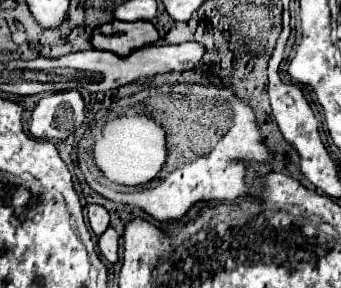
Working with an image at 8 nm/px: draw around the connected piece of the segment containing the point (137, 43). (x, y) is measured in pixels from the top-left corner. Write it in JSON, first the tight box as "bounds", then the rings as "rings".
{"bounds":[91,21,159,53],"rings":[[[109,21],[105,25],[99,25],[91,33],[91,45],[101,51],[113,51],[121,53],[131,53],[133,49],[141,49],[149,43],[157,43],[159,33],[149,21]]]}

